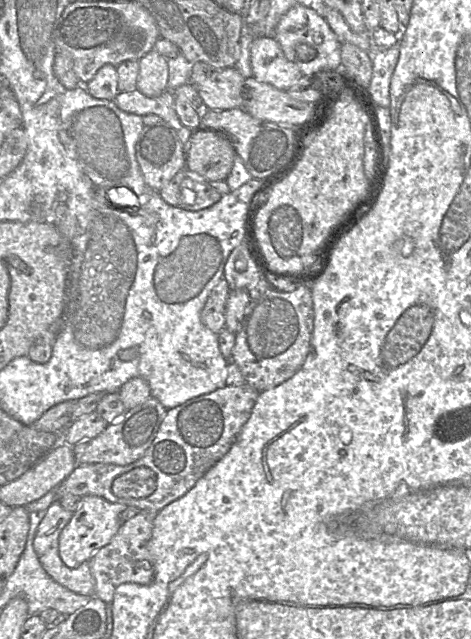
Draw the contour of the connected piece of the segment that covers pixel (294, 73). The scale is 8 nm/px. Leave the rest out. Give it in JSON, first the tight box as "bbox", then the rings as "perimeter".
{"bbox":[250,37,303,91],"perimeter":[[[255,37],[250,45],[252,77],[275,88],[287,91],[303,76],[296,64],[285,57],[273,37]]]}

